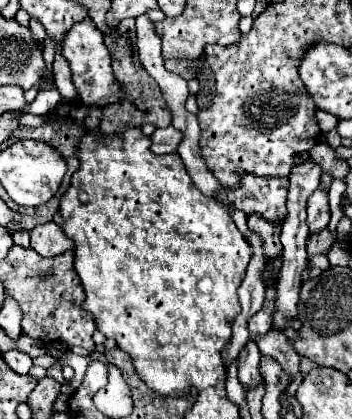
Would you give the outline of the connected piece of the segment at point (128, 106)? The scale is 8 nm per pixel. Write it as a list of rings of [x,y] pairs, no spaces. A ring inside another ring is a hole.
[[[123,19],[117,29],[113,29],[109,35],[105,35],[105,45],[113,57],[113,71],[117,81],[123,85],[123,101],[117,105],[103,107],[103,121],[101,131],[105,135],[115,135],[125,131],[129,125],[141,127],[145,123],[151,123],[155,127],[167,127],[171,125],[171,111],[157,87],[157,83],[147,75],[143,65],[137,57],[137,37],[135,37],[135,19]]]

